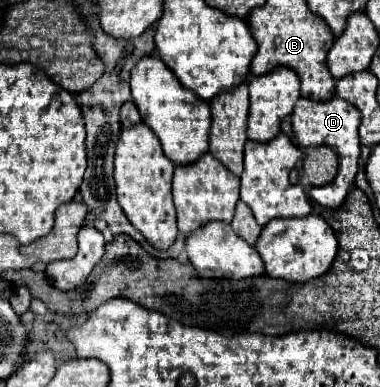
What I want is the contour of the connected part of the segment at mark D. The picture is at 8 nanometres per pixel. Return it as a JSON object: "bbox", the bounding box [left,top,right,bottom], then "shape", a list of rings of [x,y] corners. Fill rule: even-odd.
{"bbox":[291,96,361,208],"shape":[[[333,96],[327,102],[299,98],[297,104],[295,104],[295,110],[291,114],[291,122],[293,122],[295,138],[297,138],[301,148],[329,146],[337,152],[339,172],[337,172],[335,180],[321,186],[321,188],[311,186],[309,196],[325,208],[339,208],[345,202],[345,196],[351,190],[355,174],[357,174],[357,162],[359,162],[359,154],[361,154],[361,144],[359,144],[357,130],[359,130],[359,124],[361,124],[361,112],[357,112],[357,108],[353,104],[349,104],[347,100],[341,100],[339,96]]]}

